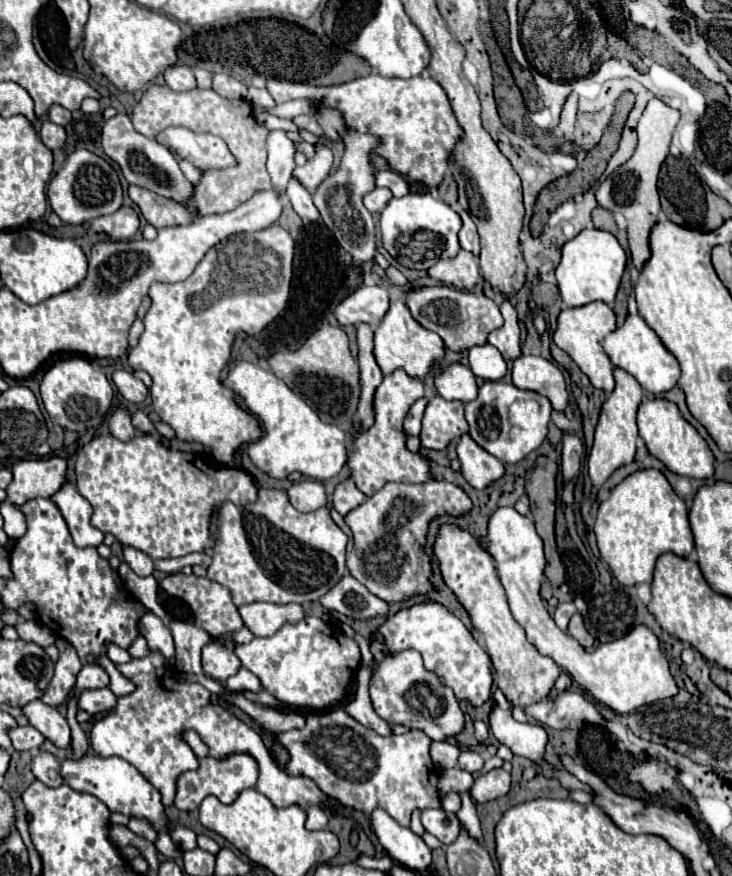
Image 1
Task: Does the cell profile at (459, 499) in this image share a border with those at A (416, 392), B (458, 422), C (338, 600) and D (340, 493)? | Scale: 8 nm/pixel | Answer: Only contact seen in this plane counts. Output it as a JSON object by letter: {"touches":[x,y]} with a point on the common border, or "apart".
{"A":{"touches":[398,482]},"B":"apart","C":{"touches":[367,588]},"D":{"touches":[356,506]}}

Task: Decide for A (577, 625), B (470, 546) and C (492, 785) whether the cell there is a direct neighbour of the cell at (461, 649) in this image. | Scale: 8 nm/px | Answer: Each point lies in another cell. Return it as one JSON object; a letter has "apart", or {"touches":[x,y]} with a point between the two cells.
{"A":"apart","B":{"touches":[491,661]},"C":"apart"}

